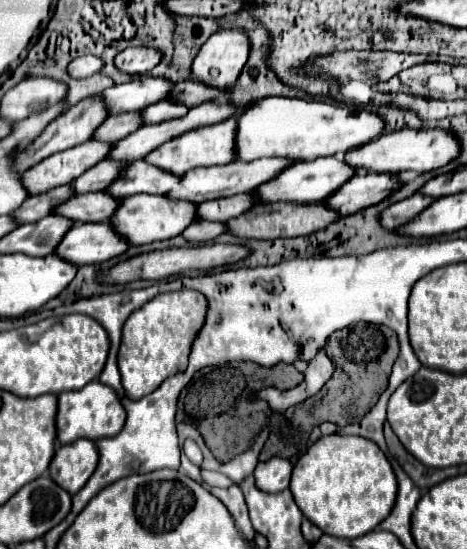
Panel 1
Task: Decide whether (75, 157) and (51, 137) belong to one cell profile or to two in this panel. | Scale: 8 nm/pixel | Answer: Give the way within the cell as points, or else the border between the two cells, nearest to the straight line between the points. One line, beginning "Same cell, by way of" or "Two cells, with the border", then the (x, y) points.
Two cells, with the border (20, 172), (26, 171), (29, 167), (33, 167), (33, 165), (49, 158), (51, 155), (92, 140)

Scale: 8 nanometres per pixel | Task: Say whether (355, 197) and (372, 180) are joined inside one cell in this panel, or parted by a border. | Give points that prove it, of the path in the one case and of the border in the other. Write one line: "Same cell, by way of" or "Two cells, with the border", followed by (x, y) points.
Same cell, by way of (361, 186)

